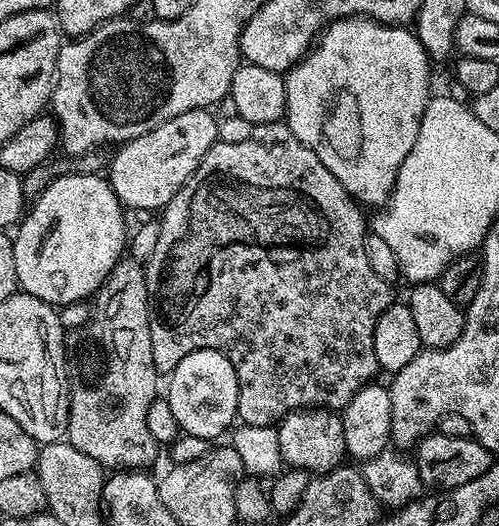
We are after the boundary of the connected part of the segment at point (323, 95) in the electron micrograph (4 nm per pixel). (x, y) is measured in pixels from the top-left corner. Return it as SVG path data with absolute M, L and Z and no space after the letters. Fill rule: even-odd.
M340 17L337 21L331 21L322 30L310 52L302 60L296 62L290 68L289 73L285 74L286 116L284 123L292 131L292 135L296 135L296 139L300 139L300 143L304 143L304 147L316 151L316 159L320 159L320 163L324 163L324 167L328 167L328 171L332 171L332 175L336 175L336 179L340 179L344 191L348 191L359 205L363 207L385 206L394 189L396 175L400 171L408 151L412 151L412 147L416 147L416 135L420 135L420 119L424 119L426 104L429 103L432 96L430 68L432 68L430 56L424 51L417 33L409 28L401 25L382 25L378 21L373 21L371 17Z

